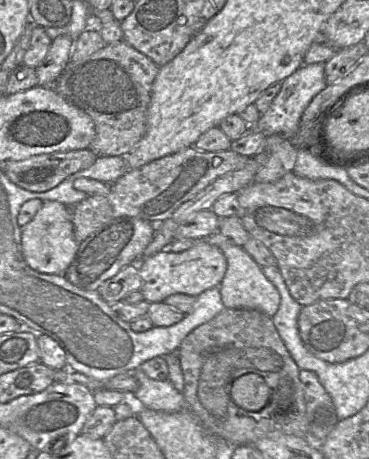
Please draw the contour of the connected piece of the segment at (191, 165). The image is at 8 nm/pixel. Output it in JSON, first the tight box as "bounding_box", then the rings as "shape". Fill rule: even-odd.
{"bounding_box":[70,147,253,243],"shape":[[[194,147],[156,159],[138,169],[128,170],[113,182],[106,195],[88,196],[70,209],[75,240],[80,243],[101,225],[118,217],[130,217],[159,224],[185,202],[219,177],[241,170],[253,157],[232,150],[206,152]]]}

